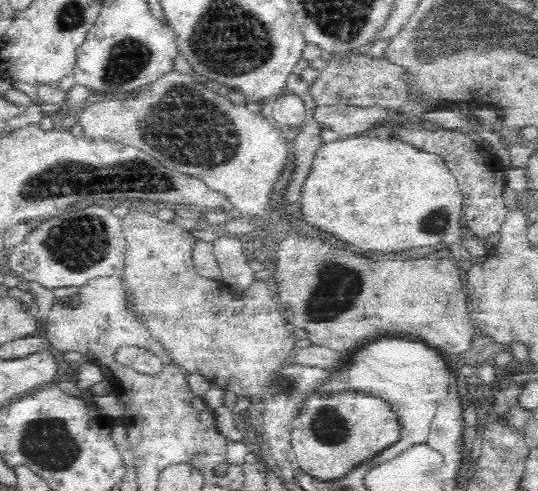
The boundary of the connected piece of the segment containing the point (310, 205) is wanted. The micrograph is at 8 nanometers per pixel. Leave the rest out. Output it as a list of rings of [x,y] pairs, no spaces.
[[[348,136],[320,144],[313,157],[306,183],[301,187],[302,217],[314,229],[330,233],[342,243],[350,243],[364,251],[398,253],[404,249],[458,243],[465,227],[460,203],[463,195],[457,179],[446,162],[430,151],[416,149],[404,140],[378,139],[378,137]]]

